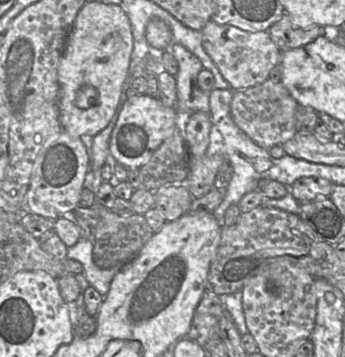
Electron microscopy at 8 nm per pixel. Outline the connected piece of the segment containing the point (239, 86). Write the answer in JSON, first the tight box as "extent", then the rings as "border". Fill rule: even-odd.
{"extent":[202,19,280,91],"border":[[[212,19],[202,29],[202,44],[206,53],[230,84],[232,91],[246,89],[269,79],[272,69],[280,63],[280,50],[272,41],[268,31],[250,32],[229,24],[218,24]]]}

